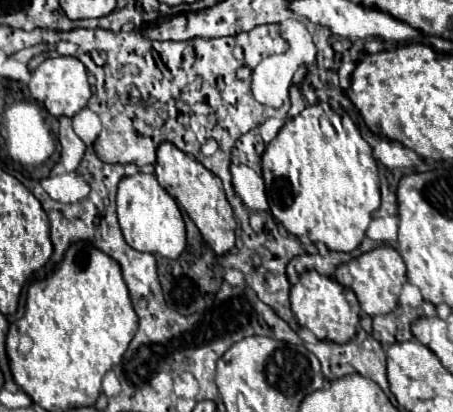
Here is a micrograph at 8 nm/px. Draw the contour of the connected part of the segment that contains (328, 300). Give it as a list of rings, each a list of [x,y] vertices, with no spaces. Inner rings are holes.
[[[307,270],[305,274],[301,274],[299,282],[291,288],[291,310],[299,326],[311,330],[319,340],[331,340],[337,344],[345,344],[357,332],[359,300],[355,292],[349,290],[349,298],[347,298],[347,290],[339,282],[327,276],[321,276],[315,270]]]

